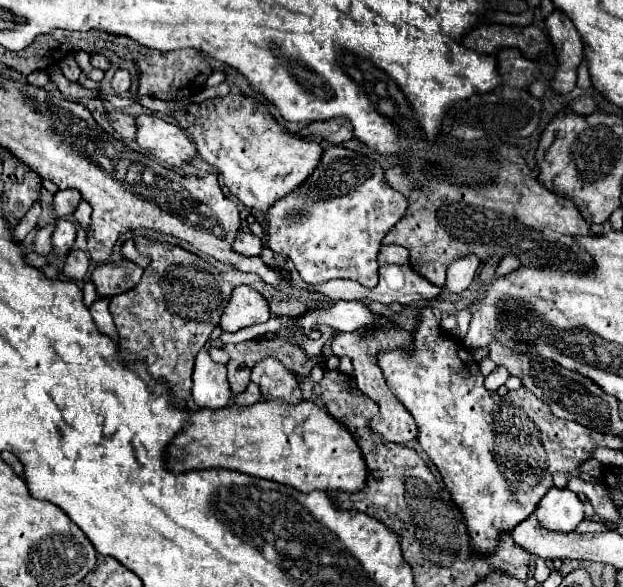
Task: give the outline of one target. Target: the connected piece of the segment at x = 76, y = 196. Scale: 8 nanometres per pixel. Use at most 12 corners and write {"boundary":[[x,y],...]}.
{"boundary":[[76,189],[54,195],[54,217],[70,215],[80,201]]}

